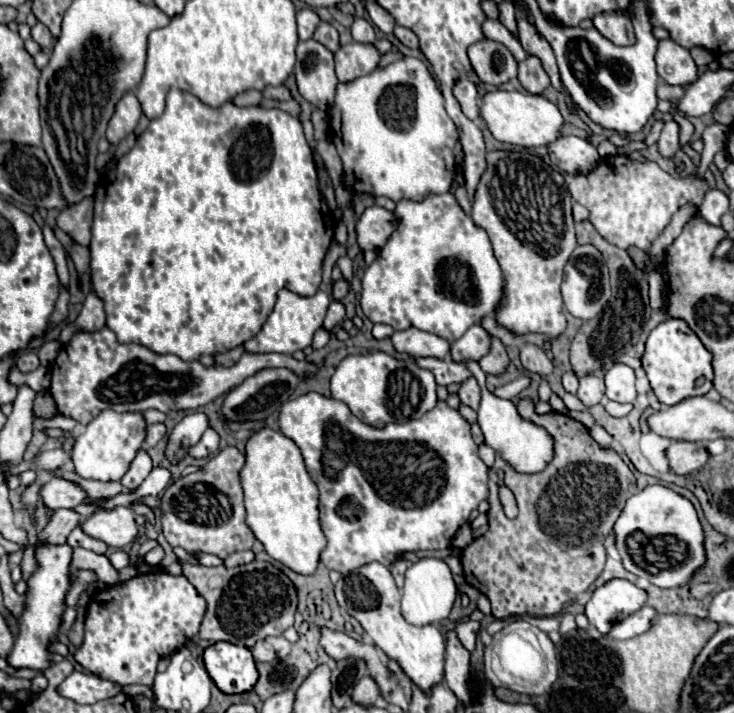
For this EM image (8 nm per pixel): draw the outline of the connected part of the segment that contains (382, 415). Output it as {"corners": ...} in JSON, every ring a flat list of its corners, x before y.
{"corners":[[380,350,348,354,330,378,330,392,332,398,348,404,354,416,360,416,360,420,372,426,420,418,424,412,432,410,438,400,432,372,420,368,412,360,398,360]]}

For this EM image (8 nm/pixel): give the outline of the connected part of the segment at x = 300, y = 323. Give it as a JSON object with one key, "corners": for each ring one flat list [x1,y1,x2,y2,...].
{"corners":[[282,288,278,292,278,300,274,306,274,312,262,326,262,330,244,342,244,348,248,352,282,352,282,354,292,354,296,350,304,350,306,346,312,344,314,332,322,326,328,304,330,304,330,294,324,290,318,290,314,296,300,296,296,292,290,292]]}

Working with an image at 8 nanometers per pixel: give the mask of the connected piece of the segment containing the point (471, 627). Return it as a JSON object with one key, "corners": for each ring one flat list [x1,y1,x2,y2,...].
{"corners":[[472,620,458,622,456,634,458,634,458,638,460,638,460,642,462,642,462,646,464,646,466,650,474,650,478,628,480,628,480,622,472,622]]}

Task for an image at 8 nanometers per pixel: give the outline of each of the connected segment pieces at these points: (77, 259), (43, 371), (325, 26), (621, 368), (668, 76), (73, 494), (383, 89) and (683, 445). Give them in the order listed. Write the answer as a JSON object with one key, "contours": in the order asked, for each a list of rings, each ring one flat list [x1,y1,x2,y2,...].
{"contours":[[[58,227,53,228,55,236,62,243,65,251,69,252,79,275,90,271,90,252,88,247,77,244,69,235]],[[40,366,40,368,34,370,34,372,30,372,28,376,24,374,22,378,24,378,24,380,16,380,16,368,14,368,12,374,10,374,10,382,12,382,14,386,28,384,28,386,30,386,32,390,36,390,36,392,44,392,44,390,50,388,50,374,48,374,48,368,44,368,44,366]],[[320,22,320,26,316,28,316,32,314,32,314,40,316,42,320,42,320,44,324,44,328,50,332,50,332,52,336,52,338,48,340,48,340,44,338,44,338,32,336,32,336,28,332,26,332,24,328,24,328,22]],[[614,364,606,376,606,396,616,402,634,402,636,400,636,386,634,386,634,370,626,364]],[[672,38,658,40,656,66,660,78,672,86,688,86,698,76,698,68,686,48,676,44]],[[52,478,48,484,42,486,40,496,44,500,44,504,48,504,48,508,58,510,58,508,76,508,78,504,82,504,88,494,72,480,66,478]],[[402,58,384,68,374,68,370,74,352,82,338,82,334,106,328,108,332,142,344,166,342,180,356,194,388,196,398,202,402,198,422,200,428,192,444,194,454,180,454,144,458,130,444,110,444,98,434,82,428,66,418,58]],[[672,442,666,448,666,458,668,458,668,466,674,474,692,474,698,472,706,460,708,460,708,452,704,446,696,444,696,442]]]}

